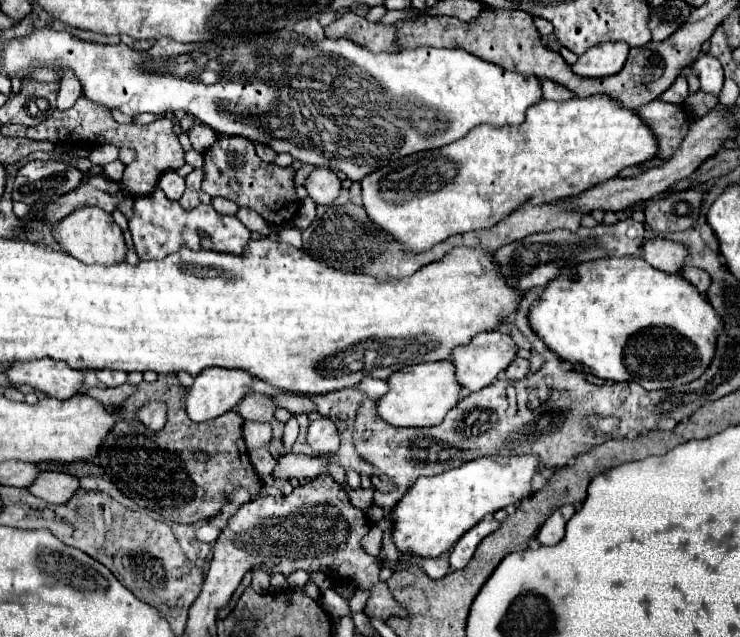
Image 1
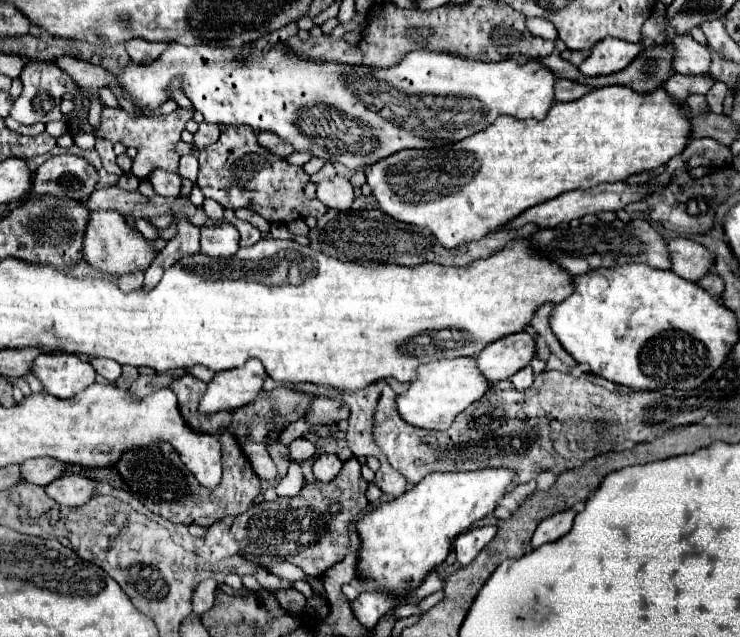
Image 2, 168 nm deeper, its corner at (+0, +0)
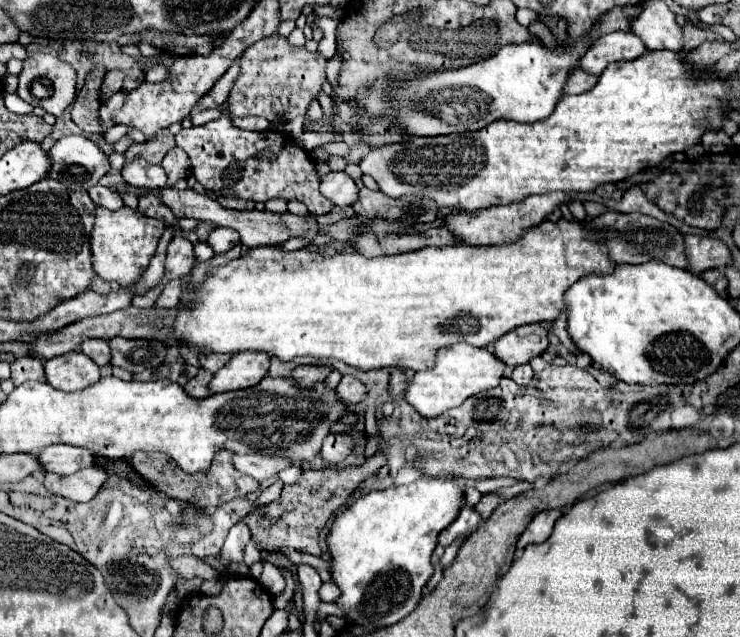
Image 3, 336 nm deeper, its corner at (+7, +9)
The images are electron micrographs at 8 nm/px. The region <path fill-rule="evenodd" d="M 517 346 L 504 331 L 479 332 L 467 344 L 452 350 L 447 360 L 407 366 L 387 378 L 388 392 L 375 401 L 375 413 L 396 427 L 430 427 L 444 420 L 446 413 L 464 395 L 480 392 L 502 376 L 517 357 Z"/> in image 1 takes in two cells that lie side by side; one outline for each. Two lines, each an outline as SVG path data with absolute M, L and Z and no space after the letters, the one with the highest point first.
M495 329L479 332L470 342L452 350L449 361L455 366L456 380L463 389L464 395L480 392L500 378L503 370L506 370L508 365L516 359L518 349L509 334Z
M449 359L407 366L390 375L386 382L388 392L375 401L375 413L396 427L436 426L464 396L456 380L455 366Z

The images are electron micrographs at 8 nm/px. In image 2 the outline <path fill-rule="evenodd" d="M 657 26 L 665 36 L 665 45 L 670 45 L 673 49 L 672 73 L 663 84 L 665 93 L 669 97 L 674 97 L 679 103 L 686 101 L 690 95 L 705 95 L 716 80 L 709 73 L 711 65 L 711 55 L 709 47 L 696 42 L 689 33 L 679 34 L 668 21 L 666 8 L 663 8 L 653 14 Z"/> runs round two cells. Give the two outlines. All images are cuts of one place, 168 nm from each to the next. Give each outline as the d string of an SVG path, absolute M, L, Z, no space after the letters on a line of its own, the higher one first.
M666 8L653 14L657 26L665 36L665 45L673 49L672 72L685 75L709 74L709 47L696 42L689 33L679 34L668 21Z
M672 72L663 87L669 97L674 97L679 103L683 103L690 95L705 95L714 83L716 80L710 73L685 75Z

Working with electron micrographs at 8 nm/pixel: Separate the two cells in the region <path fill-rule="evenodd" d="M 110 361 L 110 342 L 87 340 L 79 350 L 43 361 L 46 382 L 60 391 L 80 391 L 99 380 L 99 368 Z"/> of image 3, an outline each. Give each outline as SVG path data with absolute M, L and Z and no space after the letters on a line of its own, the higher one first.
M87 340L81 343L79 351L90 357L99 368L109 365L111 361L110 342L108 341Z
M79 350L43 361L46 382L60 391L80 391L101 378L98 365Z

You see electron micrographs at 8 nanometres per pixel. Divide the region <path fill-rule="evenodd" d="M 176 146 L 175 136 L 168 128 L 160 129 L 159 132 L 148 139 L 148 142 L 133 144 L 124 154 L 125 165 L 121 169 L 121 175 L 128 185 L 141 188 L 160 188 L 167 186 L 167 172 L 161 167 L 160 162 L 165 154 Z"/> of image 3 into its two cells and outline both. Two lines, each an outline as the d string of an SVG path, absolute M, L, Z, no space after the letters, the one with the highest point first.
M168 128L160 129L159 132L148 139L148 142L133 144L124 154L126 162L131 162L134 158L143 158L153 164L160 164L165 158L165 154L176 146L175 136Z
M143 158L125 162L121 175L128 185L141 188L160 188L167 186L167 172L160 164L153 164Z

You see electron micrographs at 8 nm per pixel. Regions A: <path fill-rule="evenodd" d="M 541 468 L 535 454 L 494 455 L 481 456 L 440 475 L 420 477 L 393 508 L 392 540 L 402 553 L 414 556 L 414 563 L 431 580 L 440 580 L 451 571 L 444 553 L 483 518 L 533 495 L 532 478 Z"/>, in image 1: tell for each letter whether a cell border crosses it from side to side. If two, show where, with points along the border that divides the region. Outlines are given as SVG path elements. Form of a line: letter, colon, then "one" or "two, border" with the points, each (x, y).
A: two, border (443, 554), (431, 557), (417, 554), (414, 556)

